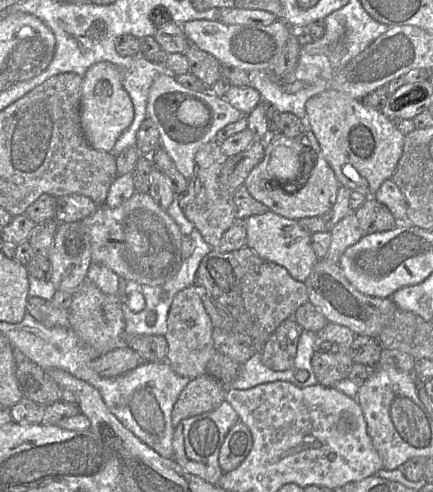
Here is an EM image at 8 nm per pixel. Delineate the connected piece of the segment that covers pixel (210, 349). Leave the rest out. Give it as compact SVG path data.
M194 285L175 295L168 314L167 331L164 335L168 344L166 361L175 373L189 379L207 374L207 364L215 352L212 338L213 328L211 319Z

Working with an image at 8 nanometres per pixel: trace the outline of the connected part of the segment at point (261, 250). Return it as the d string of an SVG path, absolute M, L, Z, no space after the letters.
M270 210L249 216L245 223L246 246L254 250L264 261L283 266L294 279L305 282L318 260L311 244L312 233L304 229L297 220L283 217Z

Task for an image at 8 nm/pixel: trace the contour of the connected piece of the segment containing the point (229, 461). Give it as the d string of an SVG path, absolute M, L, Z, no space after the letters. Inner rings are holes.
M238 421L227 433L219 452L219 465L224 473L236 469L252 448L249 428Z

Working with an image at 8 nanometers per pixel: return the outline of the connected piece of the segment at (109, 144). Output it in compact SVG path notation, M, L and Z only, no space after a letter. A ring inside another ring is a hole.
M98 62L83 75L80 123L88 144L100 151L110 152L119 136L131 125L134 107L122 84L122 71L110 62Z

